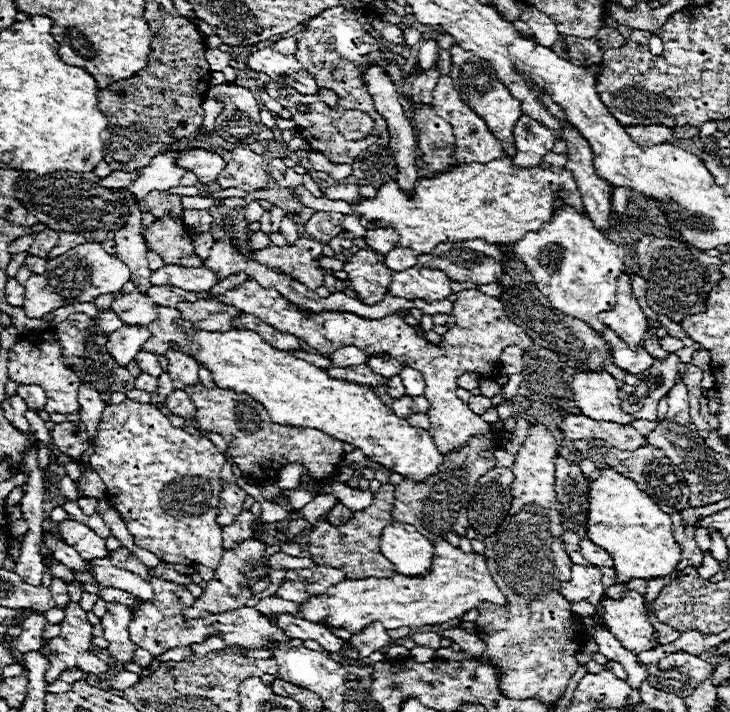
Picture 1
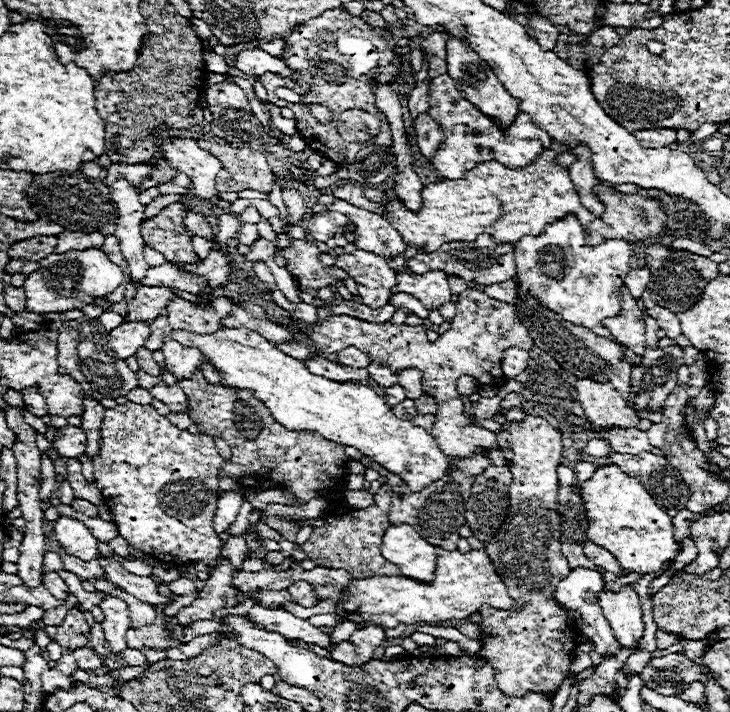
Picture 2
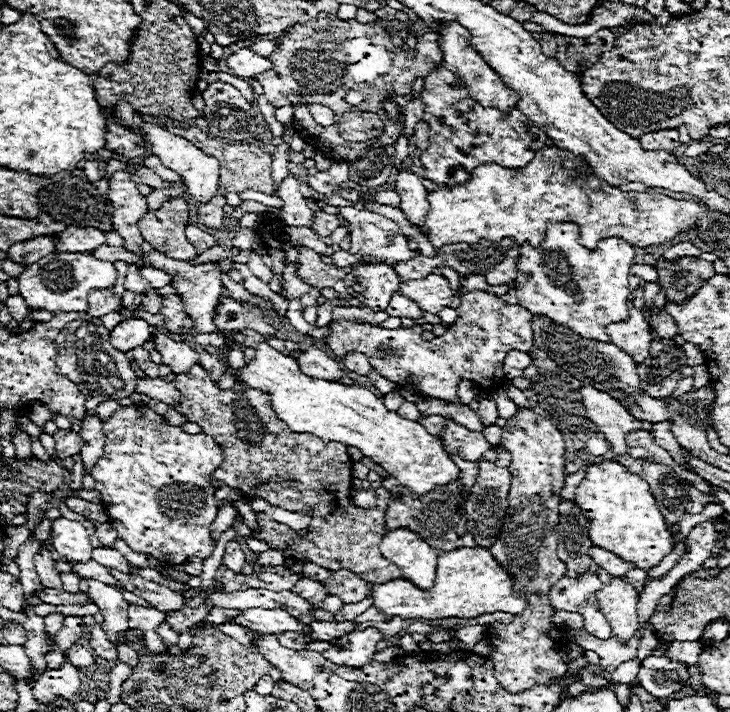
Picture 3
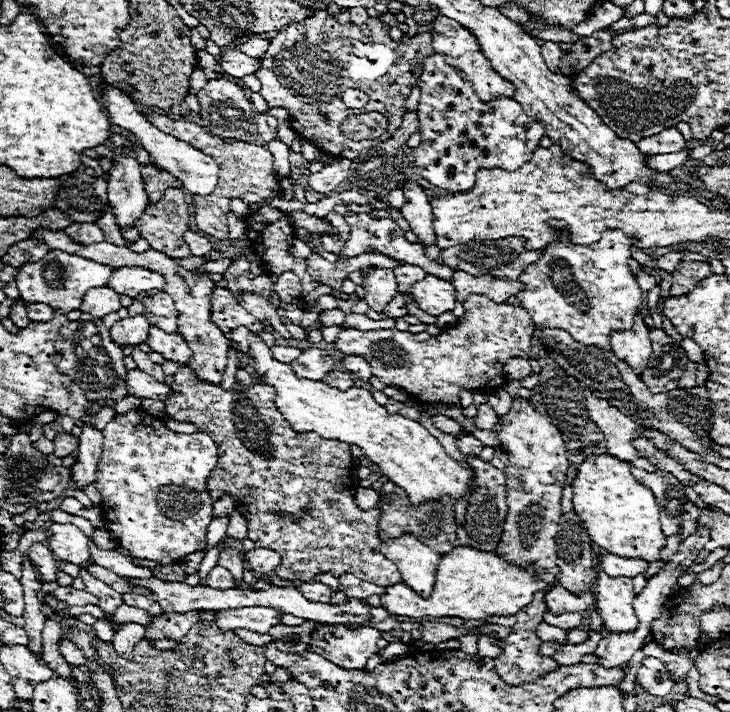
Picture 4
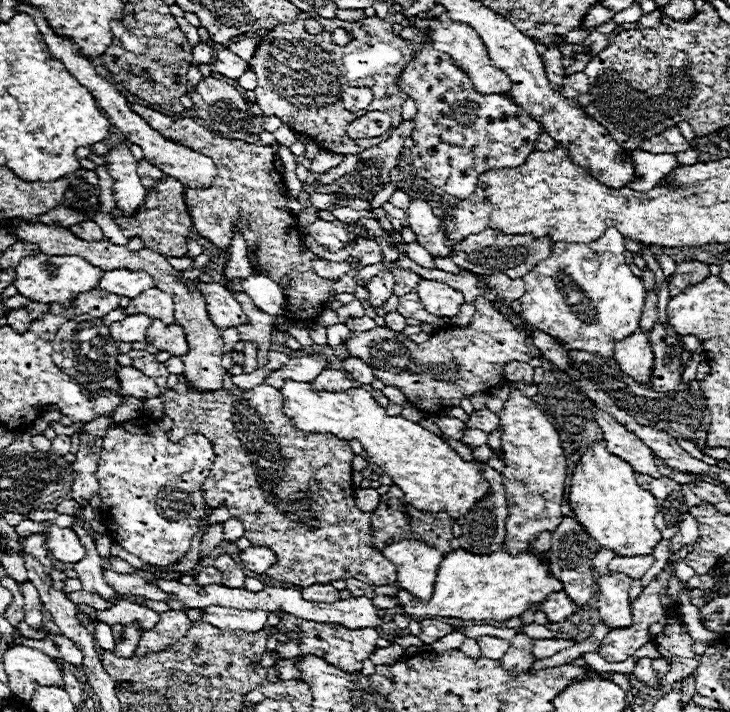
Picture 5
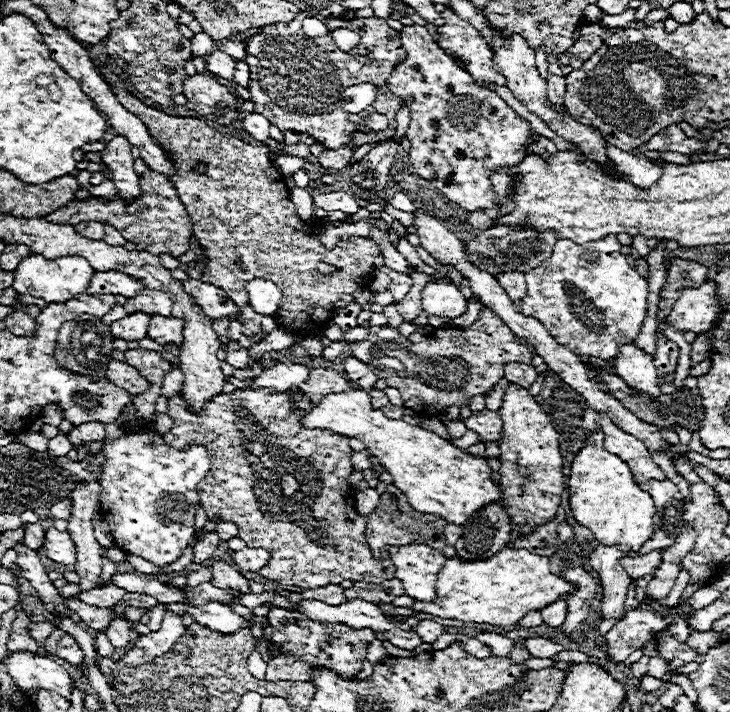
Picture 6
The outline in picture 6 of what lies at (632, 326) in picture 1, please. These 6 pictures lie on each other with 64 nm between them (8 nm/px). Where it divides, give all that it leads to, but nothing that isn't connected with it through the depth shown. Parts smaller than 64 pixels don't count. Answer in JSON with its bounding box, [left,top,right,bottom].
[616,344,662,398]

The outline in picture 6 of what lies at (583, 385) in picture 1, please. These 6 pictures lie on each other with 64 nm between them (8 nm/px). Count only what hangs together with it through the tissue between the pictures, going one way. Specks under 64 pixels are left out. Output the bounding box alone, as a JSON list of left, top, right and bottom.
[600,414,666,484]

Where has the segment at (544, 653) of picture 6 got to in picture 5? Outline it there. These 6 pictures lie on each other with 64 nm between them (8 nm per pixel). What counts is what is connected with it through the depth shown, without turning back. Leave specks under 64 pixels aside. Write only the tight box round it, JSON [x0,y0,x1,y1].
[532,640,572,660]

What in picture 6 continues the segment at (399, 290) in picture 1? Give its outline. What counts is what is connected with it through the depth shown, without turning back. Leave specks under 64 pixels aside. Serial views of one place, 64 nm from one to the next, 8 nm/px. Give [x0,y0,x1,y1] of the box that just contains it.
[422,282,466,318]

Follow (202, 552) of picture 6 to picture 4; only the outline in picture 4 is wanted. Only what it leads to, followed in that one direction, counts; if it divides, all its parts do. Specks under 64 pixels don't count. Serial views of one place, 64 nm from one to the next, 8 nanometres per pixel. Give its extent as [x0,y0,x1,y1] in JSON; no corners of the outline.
[206,518,230,550]

